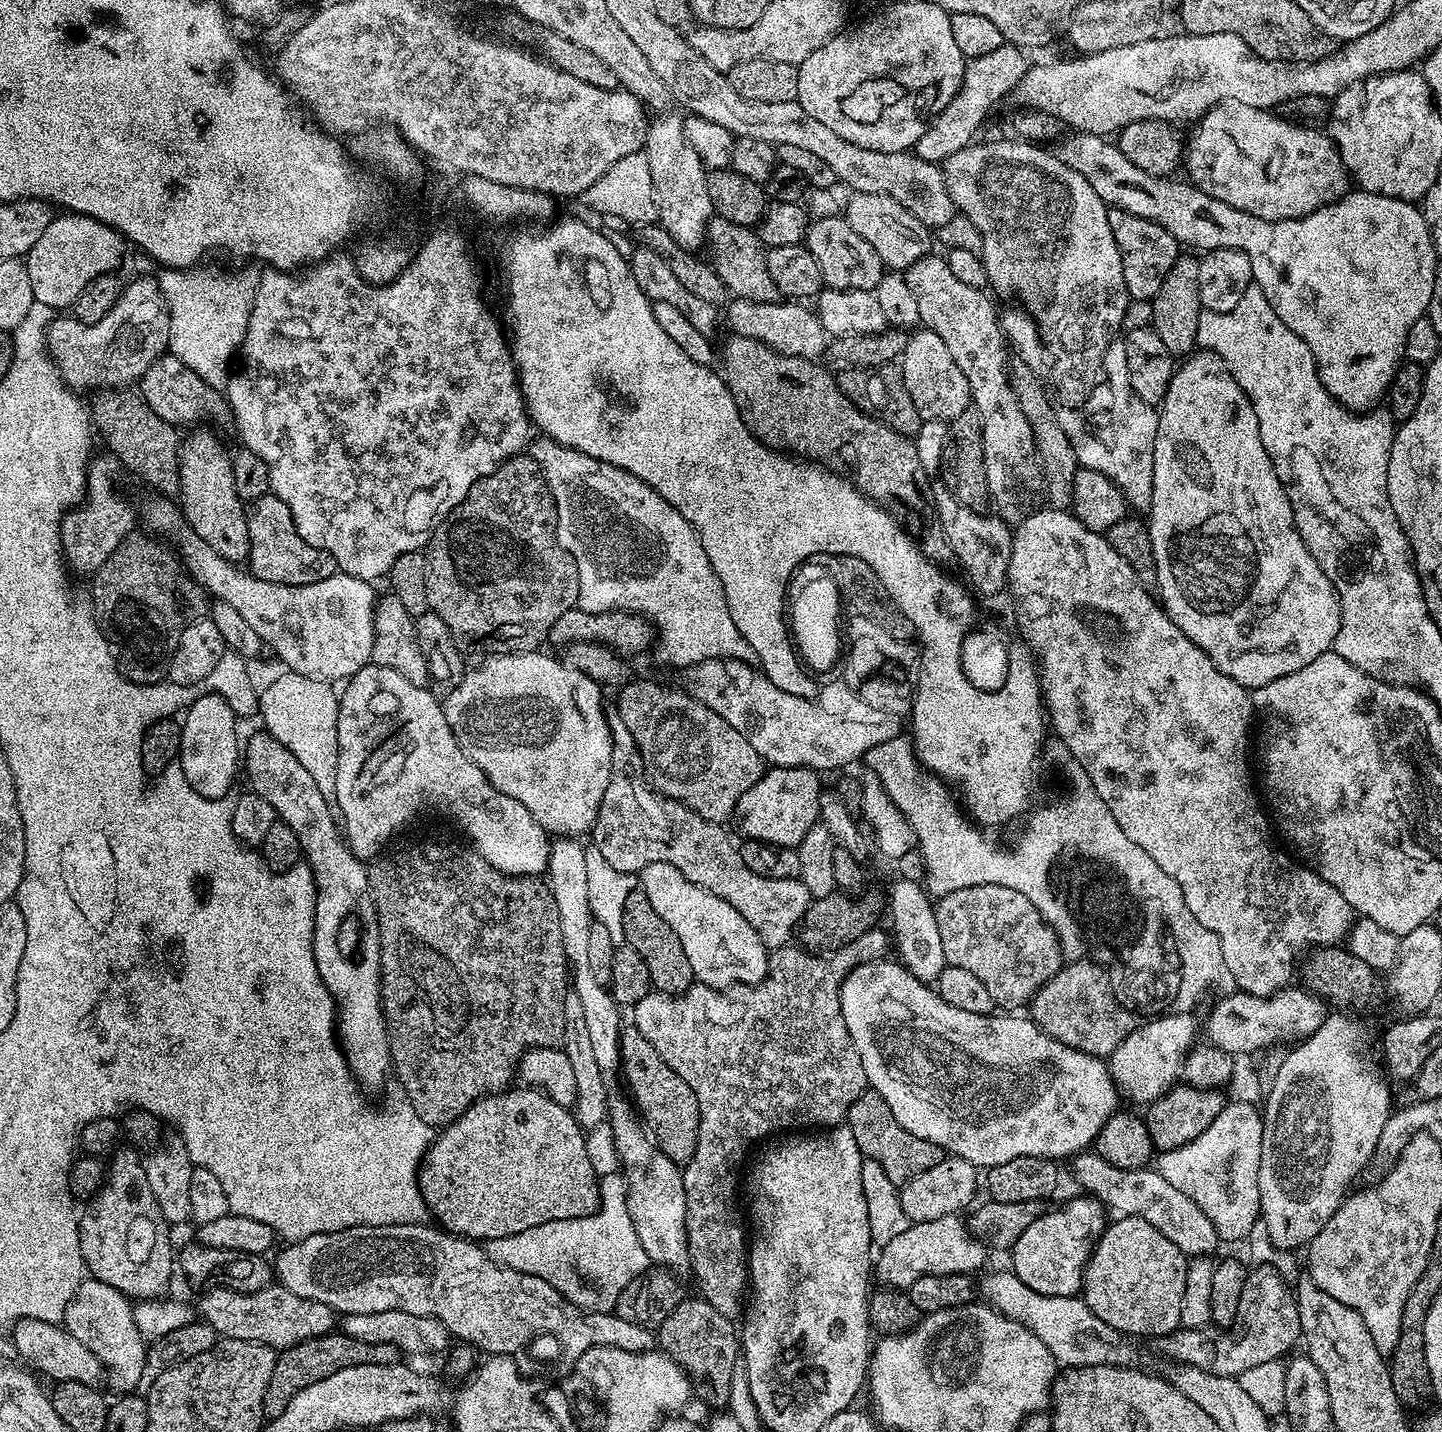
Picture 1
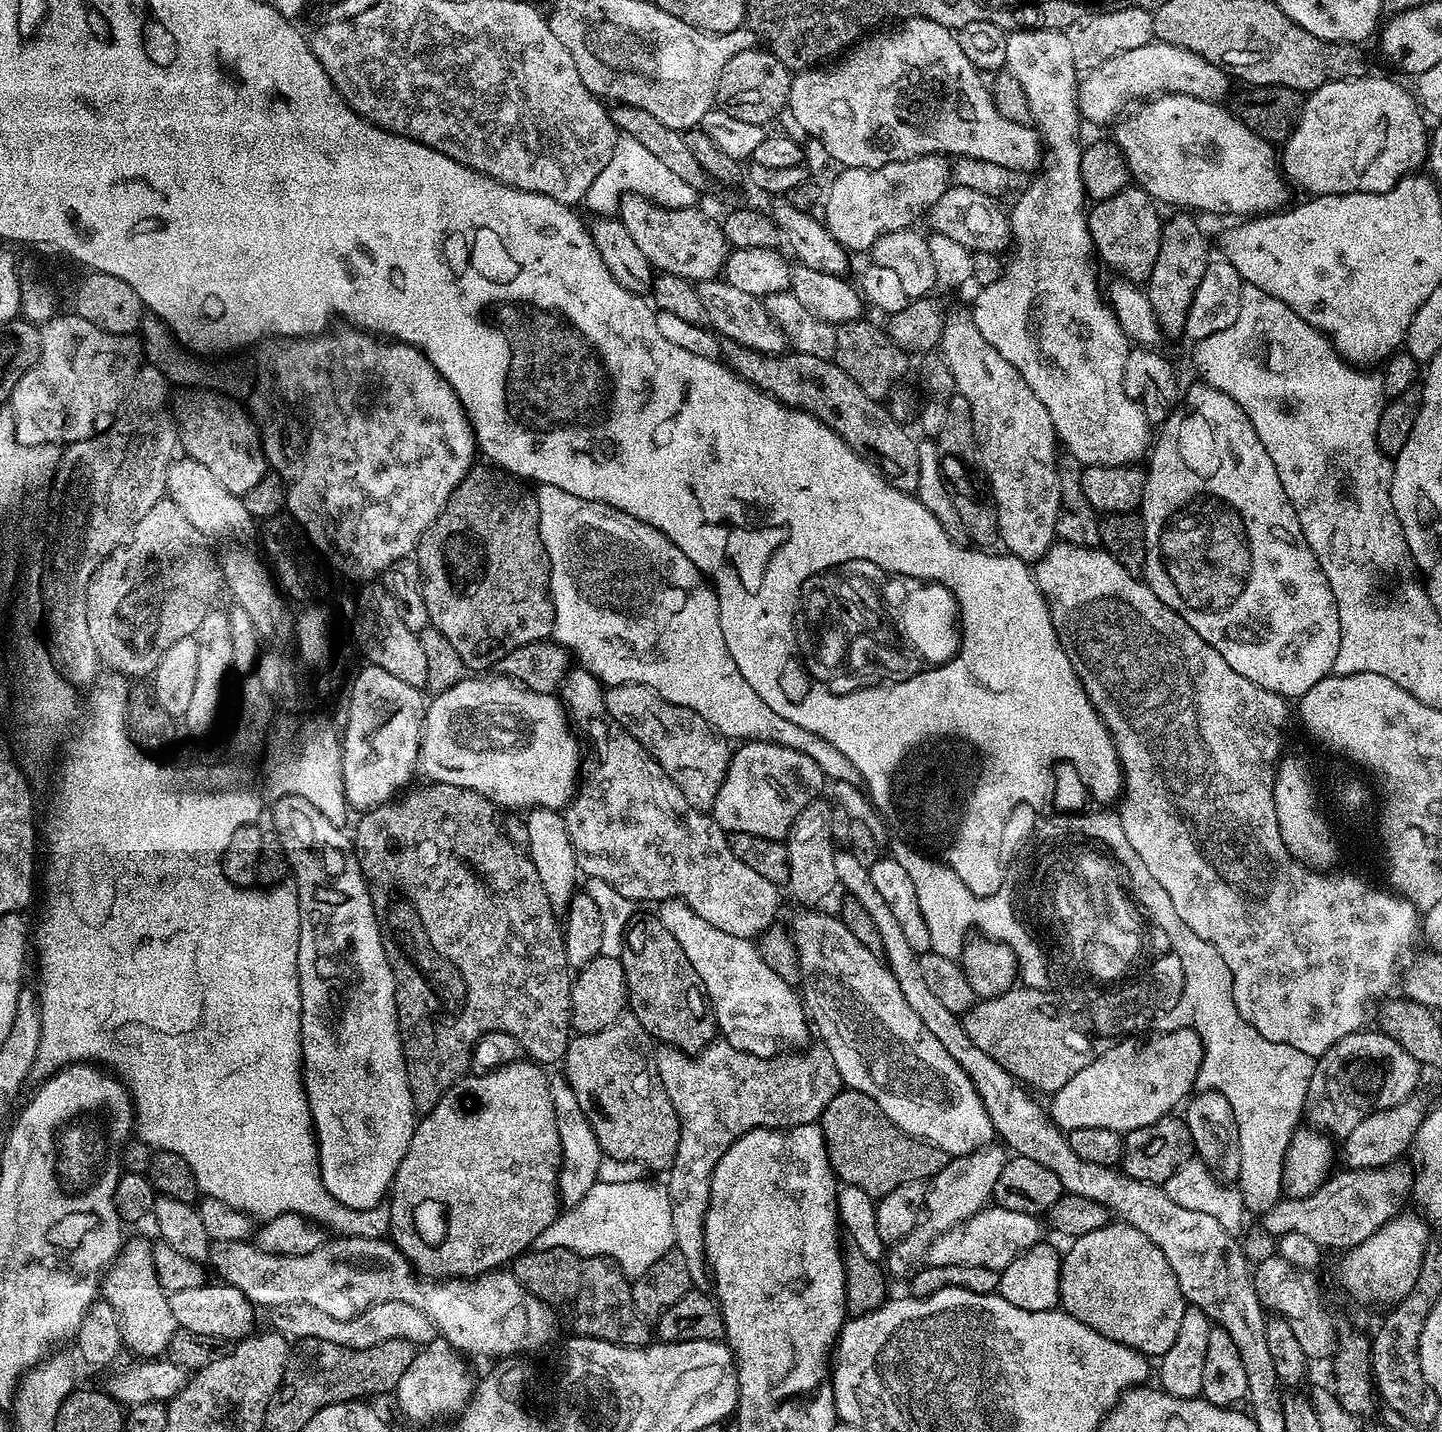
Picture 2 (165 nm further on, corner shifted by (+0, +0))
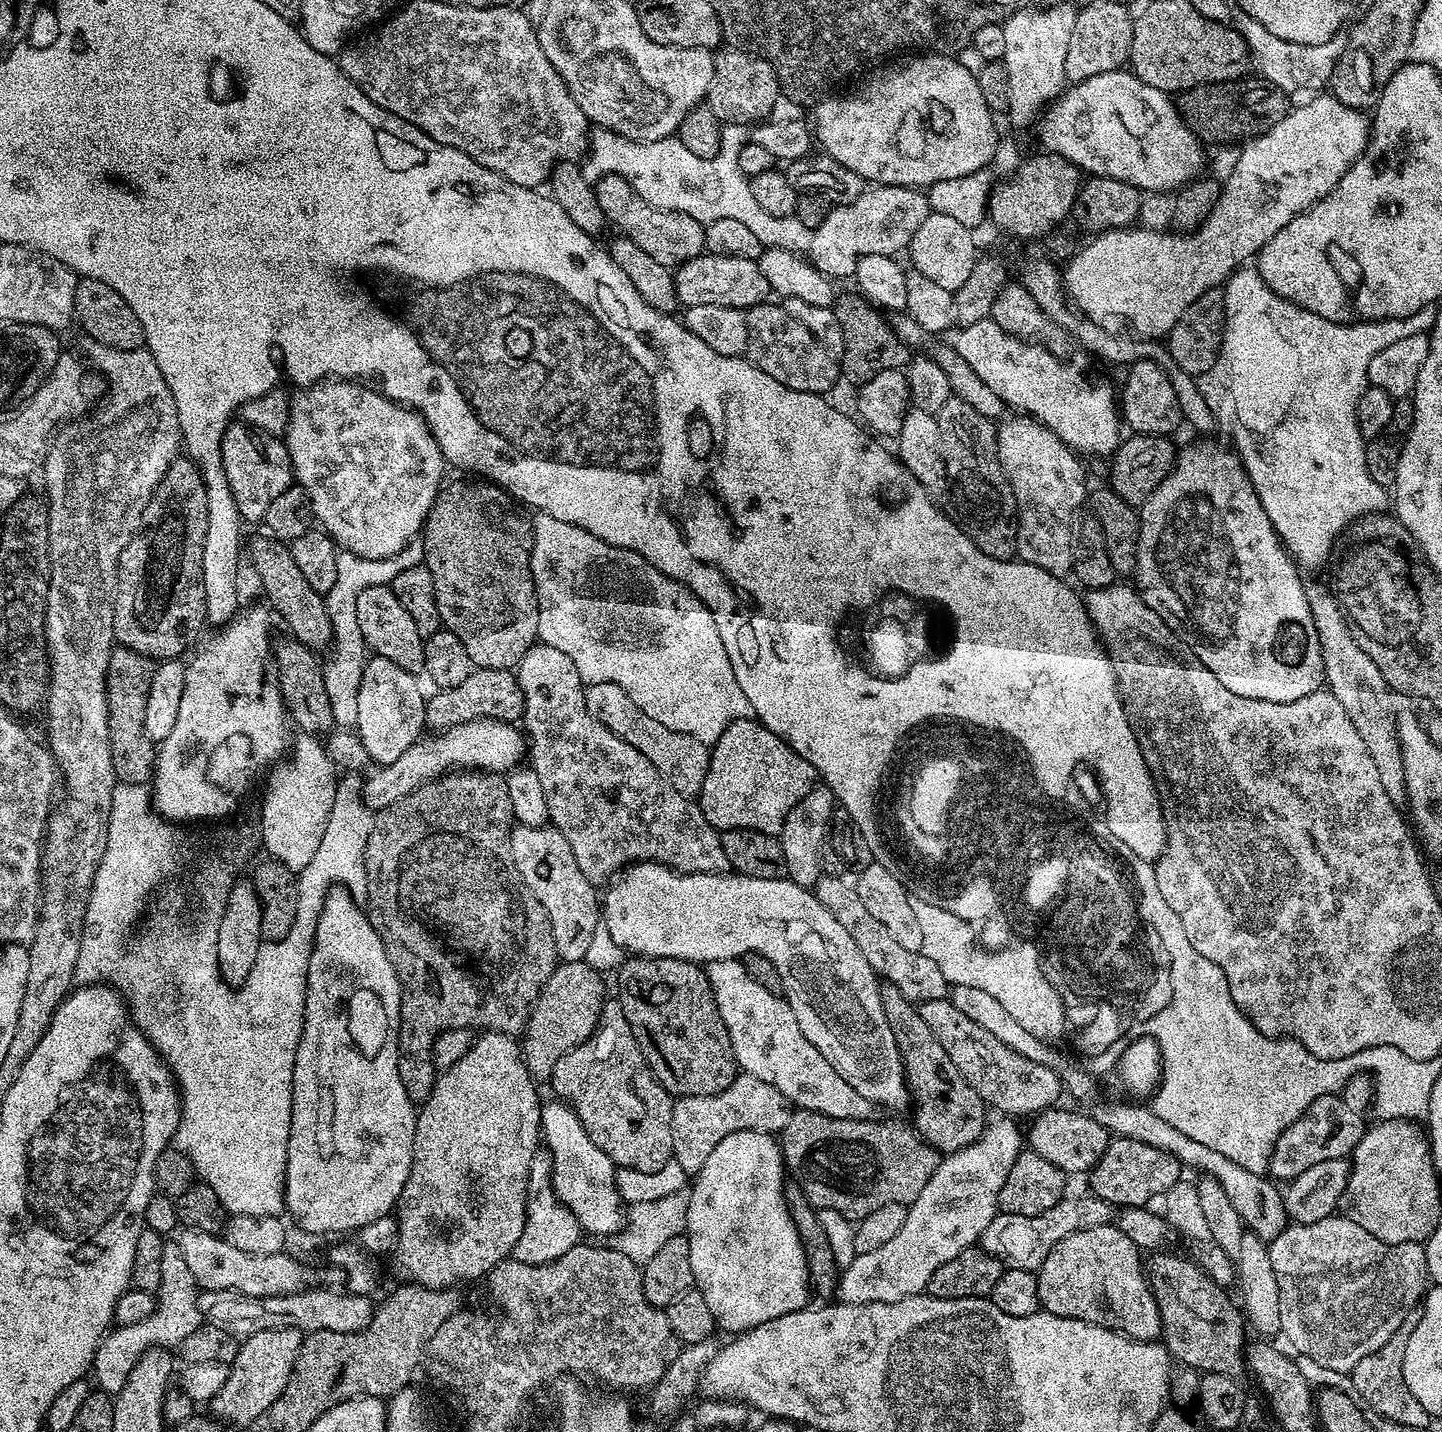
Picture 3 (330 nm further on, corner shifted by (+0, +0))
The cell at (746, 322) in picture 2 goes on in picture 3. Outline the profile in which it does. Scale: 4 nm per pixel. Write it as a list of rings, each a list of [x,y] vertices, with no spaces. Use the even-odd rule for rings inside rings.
[[[772,303],[756,304],[745,313],[748,337],[752,341],[752,347],[746,353],[747,359],[769,374],[770,378],[792,390],[816,395],[828,393],[840,378],[837,359],[814,338],[814,334],[802,322],[791,317],[781,303]]]

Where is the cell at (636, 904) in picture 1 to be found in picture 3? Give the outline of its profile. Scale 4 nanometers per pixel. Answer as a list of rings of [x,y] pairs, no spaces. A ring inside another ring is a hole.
[[[633,955],[620,965],[618,975],[618,999],[622,1010],[634,1030],[634,1038],[639,1042],[646,1062],[656,1075],[656,1081],[667,1090],[669,1096],[709,1096],[726,1090],[726,1086],[734,1082],[738,1065],[732,1053],[730,1034],[718,1014],[708,973],[701,965],[678,958]]]

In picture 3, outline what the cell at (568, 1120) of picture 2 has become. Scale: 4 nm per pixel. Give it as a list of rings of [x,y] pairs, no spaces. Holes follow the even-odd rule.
[[[538,1154],[532,1159],[528,1193],[526,1194],[526,1226],[522,1226],[522,1238],[514,1246],[511,1259],[527,1264],[545,1264],[554,1262],[554,1258],[562,1258],[566,1250],[581,1243],[582,1229],[569,1210],[567,1204],[558,1195],[552,1185],[552,1165],[543,1155]]]

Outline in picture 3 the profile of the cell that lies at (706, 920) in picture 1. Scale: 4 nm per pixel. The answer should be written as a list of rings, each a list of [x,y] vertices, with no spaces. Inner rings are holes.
[[[743,959],[713,960],[707,965],[708,981],[716,996],[718,1014],[730,1034],[732,1053],[737,1065],[747,1075],[770,1082],[787,1098],[789,1105],[805,1108],[830,1118],[866,1120],[873,1115],[871,1100],[862,1098],[822,1054],[802,1034],[794,1010],[790,1010],[783,995],[762,986],[747,972]]]

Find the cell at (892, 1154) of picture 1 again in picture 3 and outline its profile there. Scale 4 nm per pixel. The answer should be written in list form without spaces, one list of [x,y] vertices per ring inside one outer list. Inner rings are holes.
[[[805,1108],[789,1115],[786,1126],[778,1134],[780,1152],[784,1155],[787,1175],[796,1179],[795,1187],[806,1194],[815,1209],[838,1210],[838,1214],[847,1220],[858,1222],[866,1218],[866,1214],[874,1214],[878,1206],[909,1206],[918,1198],[926,1182],[930,1181],[941,1162],[941,1153],[930,1147],[915,1127],[907,1123],[895,1124],[892,1120],[876,1119],[830,1118]]]

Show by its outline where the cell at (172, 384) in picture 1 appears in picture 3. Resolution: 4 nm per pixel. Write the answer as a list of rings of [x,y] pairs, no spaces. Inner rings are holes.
[[[243,422],[228,425],[222,438],[222,466],[226,470],[226,482],[234,494],[234,502],[240,511],[241,521],[259,525],[267,508],[282,490],[293,487],[292,463],[283,439],[267,432],[259,432]]]

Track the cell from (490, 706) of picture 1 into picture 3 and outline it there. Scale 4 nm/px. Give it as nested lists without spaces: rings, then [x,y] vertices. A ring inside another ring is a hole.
[[[471,720],[465,724],[459,724],[453,728],[428,734],[411,744],[394,762],[384,764],[371,773],[362,784],[364,805],[374,814],[383,810],[386,806],[394,806],[397,797],[410,794],[418,786],[422,786],[427,780],[434,780],[437,776],[443,776],[445,772],[453,770],[479,770],[481,772],[507,773],[517,767],[526,756],[526,737],[523,731],[518,730],[515,723],[507,720]],[[492,732],[505,732],[512,736],[512,752],[508,749],[508,740],[504,736],[495,736]],[[516,732],[516,733],[515,733]],[[432,735],[432,736],[428,736]],[[428,736],[428,737],[427,737]],[[524,744],[524,748],[523,748]],[[484,752],[488,752],[484,756]],[[377,770],[377,772],[376,772]],[[376,772],[376,773],[375,773]]]

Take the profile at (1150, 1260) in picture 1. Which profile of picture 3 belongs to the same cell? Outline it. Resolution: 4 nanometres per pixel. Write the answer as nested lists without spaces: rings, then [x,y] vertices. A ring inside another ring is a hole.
[[[1115,1223],[1078,1230],[1062,1238],[1046,1254],[1046,1262],[1036,1272],[1036,1281],[1043,1311],[1111,1328],[1131,1340],[1152,1342],[1160,1336],[1158,1302],[1154,1302],[1148,1285],[1142,1249],[1130,1242]]]

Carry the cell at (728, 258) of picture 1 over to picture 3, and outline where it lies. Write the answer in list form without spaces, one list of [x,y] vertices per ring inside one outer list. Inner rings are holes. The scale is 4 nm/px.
[[[606,174],[595,181],[594,187],[605,221],[638,242],[638,246],[642,246],[642,250],[646,250],[646,254],[652,255],[656,261],[662,262],[662,266],[675,269],[705,251],[704,225],[690,218],[690,214],[650,206],[650,202],[643,200],[630,186],[630,182],[618,174]]]

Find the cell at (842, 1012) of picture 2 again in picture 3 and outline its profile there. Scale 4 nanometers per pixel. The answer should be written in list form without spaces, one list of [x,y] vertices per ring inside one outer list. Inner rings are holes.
[[[642,860],[629,864],[616,873],[614,879],[602,892],[602,924],[610,938],[618,942],[625,953],[637,956],[662,956],[691,960],[692,963],[707,966],[713,960],[734,960],[743,958],[748,952],[765,955],[778,970],[782,995],[788,1001],[802,1034],[873,1105],[885,1104],[888,1108],[907,1109],[910,1104],[908,1079],[904,1076],[904,1063],[894,1042],[890,1022],[882,1011],[880,1001],[881,981],[876,971],[866,962],[862,950],[854,946],[854,938],[846,934],[818,902],[815,891],[803,888],[787,878],[767,880],[726,872],[675,872],[654,860]]]

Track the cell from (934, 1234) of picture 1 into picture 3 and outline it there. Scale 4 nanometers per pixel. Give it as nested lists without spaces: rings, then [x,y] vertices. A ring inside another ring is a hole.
[[[1091,1194],[1085,1196],[1065,1195],[1050,1210],[1042,1210],[1042,1214],[1027,1216],[1026,1214],[1010,1214],[1000,1212],[986,1226],[986,1230],[980,1235],[979,1247],[998,1258],[1005,1268],[1017,1268],[1018,1270],[1030,1270],[1036,1272],[1046,1262],[1046,1254],[1062,1242],[1070,1234],[1078,1230],[1090,1230],[1094,1226],[1113,1223],[1114,1208],[1102,1198]]]

